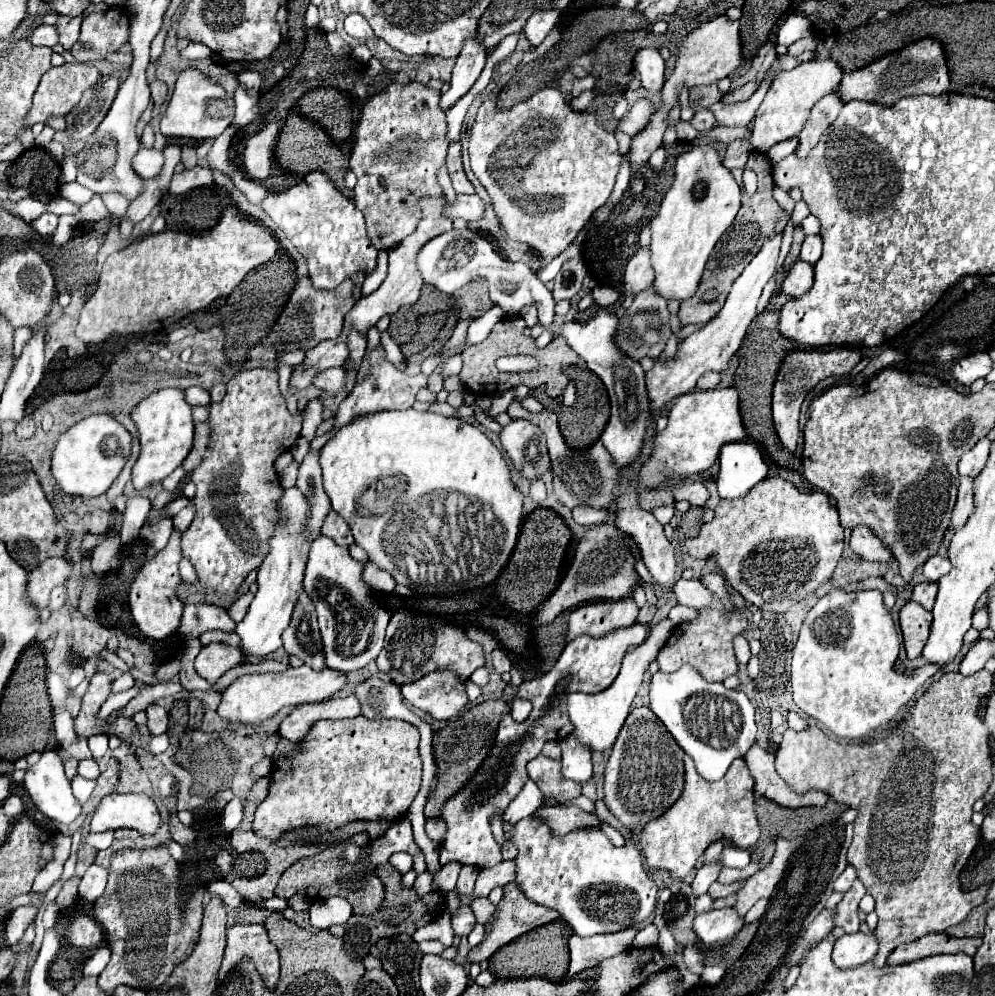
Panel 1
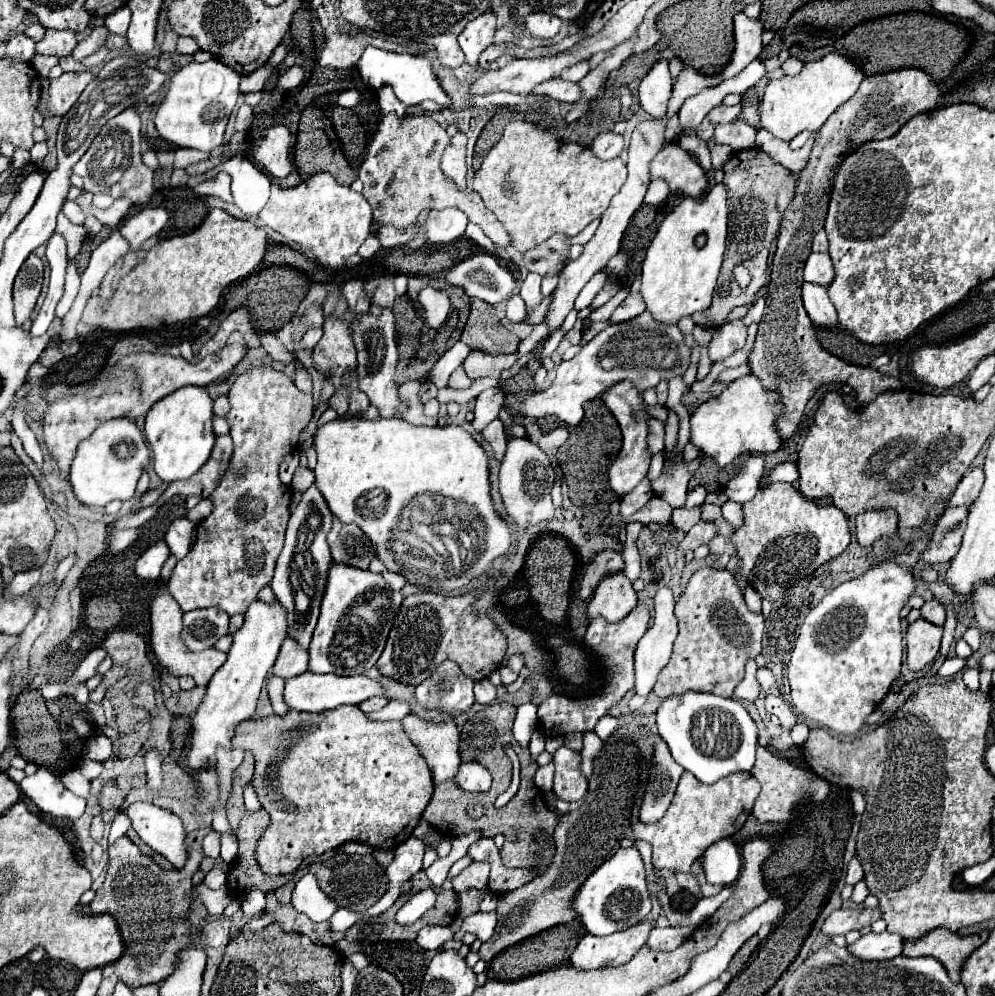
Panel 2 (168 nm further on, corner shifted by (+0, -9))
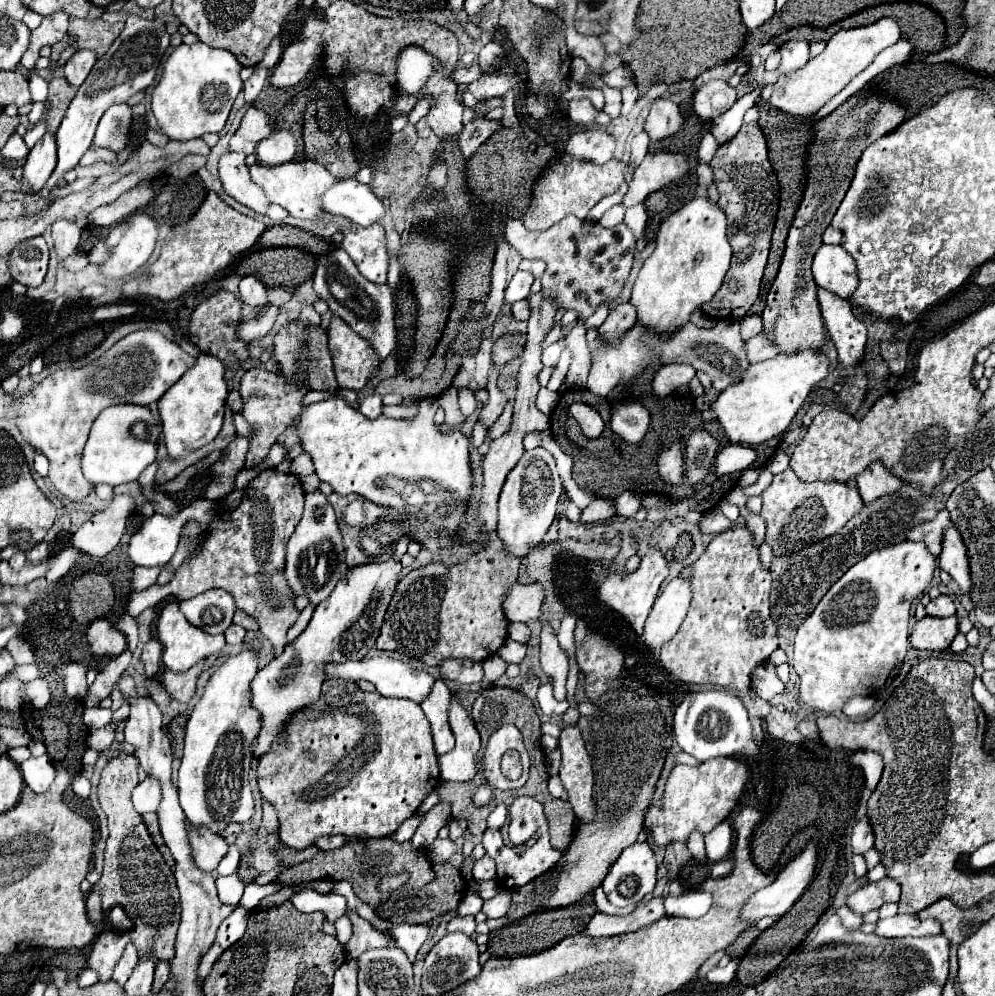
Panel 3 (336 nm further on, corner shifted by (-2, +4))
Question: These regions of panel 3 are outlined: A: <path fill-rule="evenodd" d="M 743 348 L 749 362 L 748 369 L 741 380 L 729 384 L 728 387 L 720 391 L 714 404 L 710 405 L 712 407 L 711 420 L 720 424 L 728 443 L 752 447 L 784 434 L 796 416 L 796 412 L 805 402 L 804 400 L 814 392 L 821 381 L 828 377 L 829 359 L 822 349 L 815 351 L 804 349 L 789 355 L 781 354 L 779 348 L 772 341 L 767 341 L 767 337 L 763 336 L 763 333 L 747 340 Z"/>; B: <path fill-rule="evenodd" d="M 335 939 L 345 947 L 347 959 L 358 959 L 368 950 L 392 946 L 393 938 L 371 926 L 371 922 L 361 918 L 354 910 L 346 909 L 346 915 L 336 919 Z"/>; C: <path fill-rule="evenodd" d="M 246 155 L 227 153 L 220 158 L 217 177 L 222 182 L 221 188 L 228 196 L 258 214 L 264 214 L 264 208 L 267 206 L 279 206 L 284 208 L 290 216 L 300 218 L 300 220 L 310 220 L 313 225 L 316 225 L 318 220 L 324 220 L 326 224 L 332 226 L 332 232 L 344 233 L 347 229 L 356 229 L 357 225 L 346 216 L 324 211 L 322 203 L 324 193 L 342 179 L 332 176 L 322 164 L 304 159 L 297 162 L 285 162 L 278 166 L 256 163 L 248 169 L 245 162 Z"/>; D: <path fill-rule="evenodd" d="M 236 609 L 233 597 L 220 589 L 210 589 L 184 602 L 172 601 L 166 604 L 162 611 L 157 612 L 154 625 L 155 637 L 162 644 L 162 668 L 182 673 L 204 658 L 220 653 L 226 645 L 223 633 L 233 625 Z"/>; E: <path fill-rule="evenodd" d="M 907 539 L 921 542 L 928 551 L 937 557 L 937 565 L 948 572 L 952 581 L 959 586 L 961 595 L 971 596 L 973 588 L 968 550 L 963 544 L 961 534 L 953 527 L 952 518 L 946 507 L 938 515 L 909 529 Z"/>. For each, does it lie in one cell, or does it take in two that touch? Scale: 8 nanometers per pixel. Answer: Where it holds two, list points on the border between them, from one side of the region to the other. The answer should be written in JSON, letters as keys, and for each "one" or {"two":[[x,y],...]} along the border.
{"A":{"two":[[778,352],[768,359],[749,364]]},"B":{"two":[[347,914],[352,925],[352,935],[345,947]]},"C":{"two":[[249,169],[248,173],[264,192],[270,204]]},"D":{"two":[[179,602],[179,610],[190,623],[207,633],[222,633]]},"E":{"two":[[952,527],[948,527],[943,534],[939,557]]}}

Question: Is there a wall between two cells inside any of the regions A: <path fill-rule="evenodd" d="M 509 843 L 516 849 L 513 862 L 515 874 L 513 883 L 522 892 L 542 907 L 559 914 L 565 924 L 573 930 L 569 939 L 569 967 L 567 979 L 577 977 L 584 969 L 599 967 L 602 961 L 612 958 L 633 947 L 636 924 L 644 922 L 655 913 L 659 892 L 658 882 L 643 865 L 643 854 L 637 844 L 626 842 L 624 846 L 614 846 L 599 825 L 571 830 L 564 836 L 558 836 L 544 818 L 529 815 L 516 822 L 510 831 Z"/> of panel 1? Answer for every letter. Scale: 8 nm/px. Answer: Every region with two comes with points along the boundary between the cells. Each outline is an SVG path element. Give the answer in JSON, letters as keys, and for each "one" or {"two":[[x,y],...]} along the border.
{"A":{"two":[[634,927],[626,927],[616,932],[597,933],[590,936],[573,935]]}}

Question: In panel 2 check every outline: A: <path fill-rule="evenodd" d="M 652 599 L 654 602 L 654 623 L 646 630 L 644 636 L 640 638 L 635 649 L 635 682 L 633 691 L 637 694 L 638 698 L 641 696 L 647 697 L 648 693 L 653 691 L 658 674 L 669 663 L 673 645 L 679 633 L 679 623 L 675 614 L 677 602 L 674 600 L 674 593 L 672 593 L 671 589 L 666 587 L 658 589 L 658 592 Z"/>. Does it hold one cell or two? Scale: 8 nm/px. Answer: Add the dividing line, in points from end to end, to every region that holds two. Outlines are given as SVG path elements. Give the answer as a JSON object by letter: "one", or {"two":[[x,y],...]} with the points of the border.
{"A":"one"}

